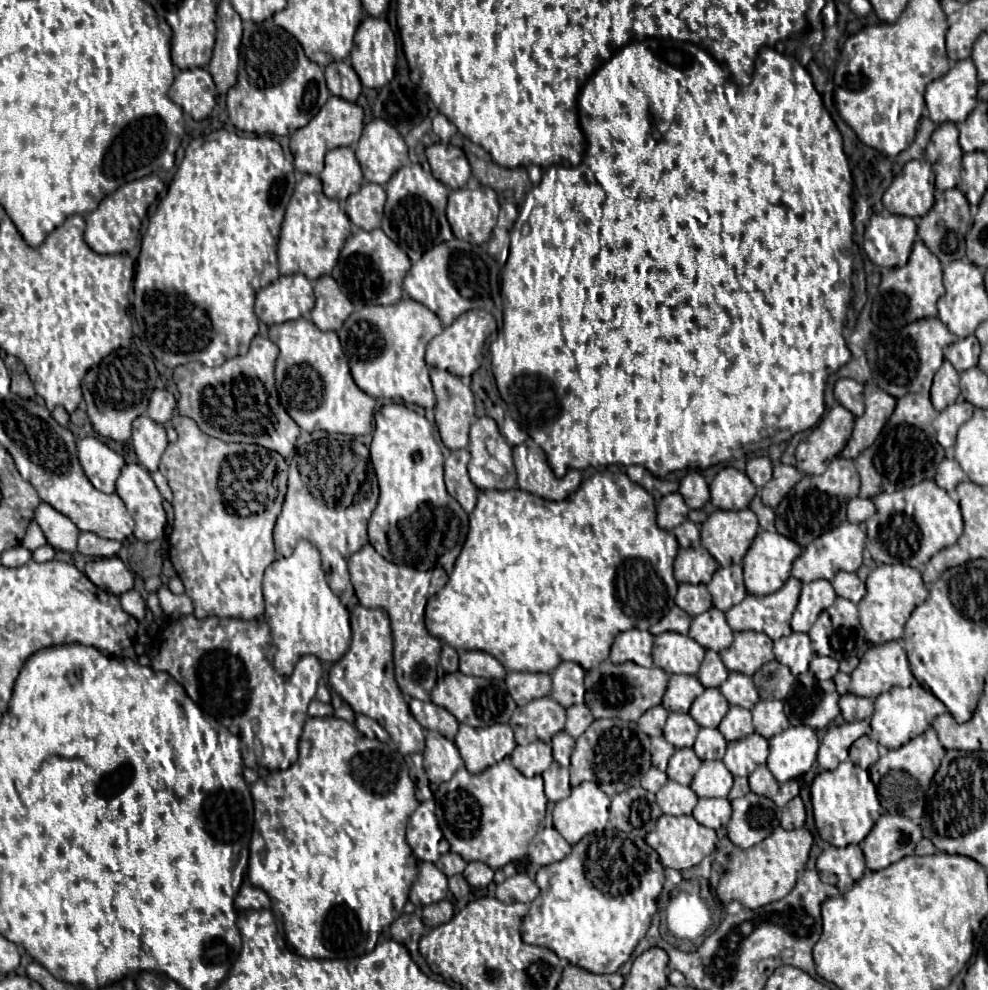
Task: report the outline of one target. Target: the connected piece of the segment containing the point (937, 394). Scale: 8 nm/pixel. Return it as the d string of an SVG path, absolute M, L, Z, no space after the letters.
M944 361L942 367L938 369L938 373L934 375L934 383L932 383L932 391L930 391L932 405L936 407L936 411L942 411L950 403L954 403L958 395L960 395L958 371L952 367L950 361Z

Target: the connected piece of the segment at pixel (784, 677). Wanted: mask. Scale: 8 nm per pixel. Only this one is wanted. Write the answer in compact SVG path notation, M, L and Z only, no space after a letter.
M770 661L754 675L754 685L762 699L786 699L792 683L794 675L778 661Z

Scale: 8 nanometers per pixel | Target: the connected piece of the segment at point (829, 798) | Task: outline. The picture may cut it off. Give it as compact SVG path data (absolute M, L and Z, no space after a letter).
M852 761L840 763L834 771L818 773L816 779L812 781L810 793L812 793L812 807L814 807L814 819L816 819L818 833L824 841L836 847L860 843L870 833L874 823L884 813L888 813L878 799L878 789L870 781L868 771L856 767Z

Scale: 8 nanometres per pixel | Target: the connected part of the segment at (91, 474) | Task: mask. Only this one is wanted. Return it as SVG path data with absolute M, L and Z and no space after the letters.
M84 437L76 441L78 461L88 481L102 493L114 493L114 483L124 467L124 457L112 451L96 437Z

